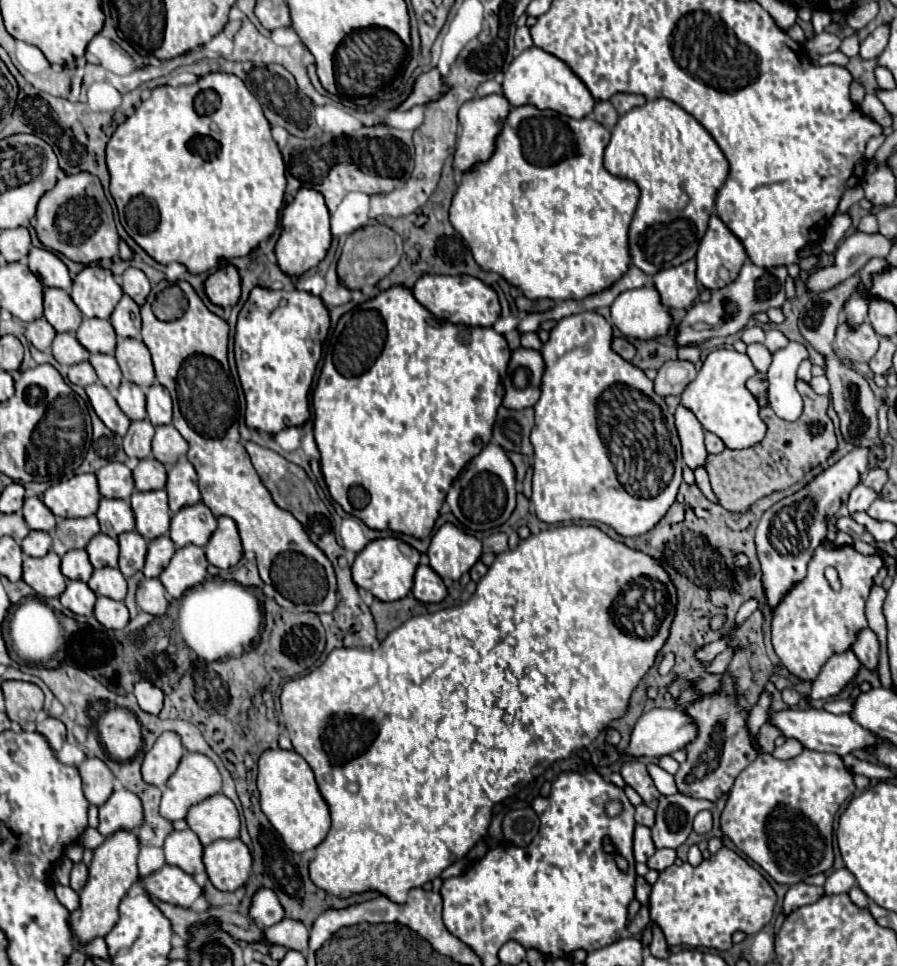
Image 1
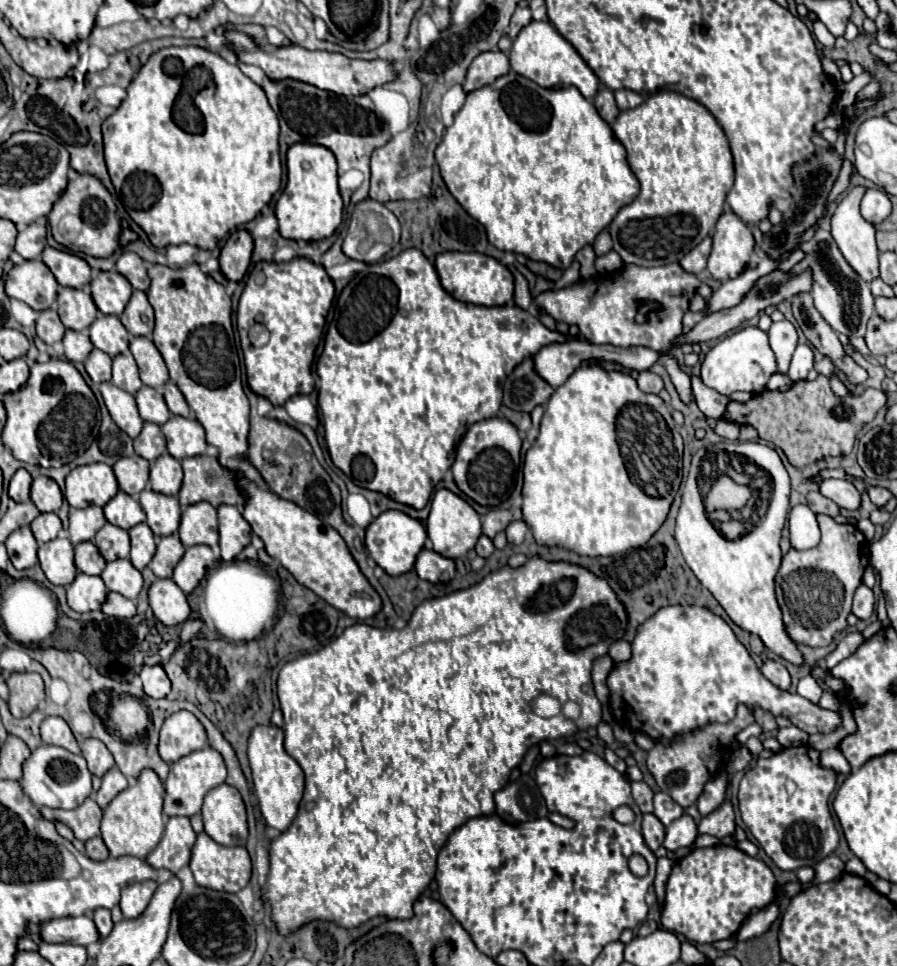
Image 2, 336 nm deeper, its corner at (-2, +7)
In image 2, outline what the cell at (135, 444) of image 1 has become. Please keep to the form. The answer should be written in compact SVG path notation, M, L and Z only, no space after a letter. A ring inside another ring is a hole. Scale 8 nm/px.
M146 422L140 436L134 438L134 450L148 462L154 462L158 456L162 456L166 452L166 438L160 426Z

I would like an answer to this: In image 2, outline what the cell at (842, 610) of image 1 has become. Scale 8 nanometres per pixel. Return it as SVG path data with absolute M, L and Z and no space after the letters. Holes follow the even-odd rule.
M818 514L818 524L822 530L820 544L810 550L790 548L790 552L782 558L782 564L778 570L776 598L782 610L786 634L796 644L806 644L806 646L828 646L832 638L846 628L846 616L850 614L852 594L862 582L862 574L864 574L862 570L868 566L868 540L856 526L838 524L826 514Z

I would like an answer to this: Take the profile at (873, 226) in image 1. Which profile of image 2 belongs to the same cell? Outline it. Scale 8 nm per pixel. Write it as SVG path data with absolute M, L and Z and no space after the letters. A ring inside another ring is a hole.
M854 188L852 192L848 192L848 196L836 206L830 222L832 222L832 238L836 240L840 252L844 254L844 258L848 260L848 264L852 264L852 268L864 278L864 280L874 280L878 276L878 248L876 248L876 238L874 238L874 226L868 224L862 214L860 214L860 200L862 200L864 188Z

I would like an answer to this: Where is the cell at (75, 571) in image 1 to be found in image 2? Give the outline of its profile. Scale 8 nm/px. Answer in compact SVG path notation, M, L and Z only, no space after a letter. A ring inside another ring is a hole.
M80 542L76 548L76 566L80 572L84 574L102 574L106 560L102 558L102 554L98 552L94 542Z

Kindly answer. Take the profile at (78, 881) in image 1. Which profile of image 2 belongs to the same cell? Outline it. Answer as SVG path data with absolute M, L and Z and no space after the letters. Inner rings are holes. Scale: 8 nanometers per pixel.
M94 836L92 840L86 842L86 852L88 852L88 856L92 856L92 860L106 860L110 856L110 852L100 836Z

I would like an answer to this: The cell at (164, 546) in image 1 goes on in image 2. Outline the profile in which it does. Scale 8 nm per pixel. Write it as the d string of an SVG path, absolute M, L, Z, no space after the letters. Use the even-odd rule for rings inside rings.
M172 534L172 536L164 536L158 540L158 550L150 562L150 568L152 572L158 576L158 578L172 578L172 572L174 572L174 566L180 562L180 558L184 556L184 546L178 538L178 534Z

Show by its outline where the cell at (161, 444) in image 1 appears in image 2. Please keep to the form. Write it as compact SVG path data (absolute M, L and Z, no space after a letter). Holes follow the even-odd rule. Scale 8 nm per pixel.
M172 416L164 426L162 432L168 440L168 452L182 460L188 456L206 454L206 432L196 418Z

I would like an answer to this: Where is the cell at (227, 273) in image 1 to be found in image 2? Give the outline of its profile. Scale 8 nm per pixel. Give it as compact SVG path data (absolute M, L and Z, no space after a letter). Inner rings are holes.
M236 230L226 240L222 252L220 252L220 270L228 280L242 280L250 266L254 240L248 230Z

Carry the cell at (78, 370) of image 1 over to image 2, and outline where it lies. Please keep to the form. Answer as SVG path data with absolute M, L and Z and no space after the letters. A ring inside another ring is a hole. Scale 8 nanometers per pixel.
M94 348L90 352L90 356L88 356L88 360L84 362L84 366L86 366L88 376L96 384L108 382L112 378L112 358L106 352L102 352L102 350L96 350Z

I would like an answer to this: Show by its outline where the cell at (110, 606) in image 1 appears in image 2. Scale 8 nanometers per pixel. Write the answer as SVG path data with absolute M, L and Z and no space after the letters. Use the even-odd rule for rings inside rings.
M108 592L106 602L102 604L102 612L114 618L132 618L136 614L136 602L124 598L118 592Z

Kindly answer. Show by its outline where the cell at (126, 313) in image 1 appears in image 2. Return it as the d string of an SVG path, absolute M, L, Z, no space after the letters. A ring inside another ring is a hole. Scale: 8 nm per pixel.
M134 290L128 308L120 316L120 322L132 336L150 336L154 328L154 310L142 290Z

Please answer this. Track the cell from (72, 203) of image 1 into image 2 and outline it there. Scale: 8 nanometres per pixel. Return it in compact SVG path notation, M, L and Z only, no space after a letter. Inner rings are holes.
M80 174L76 180L68 182L64 196L60 196L60 200L54 204L52 212L48 214L48 220L54 240L70 248L72 252L108 258L118 248L120 220L116 216L116 204L104 184L90 174Z

